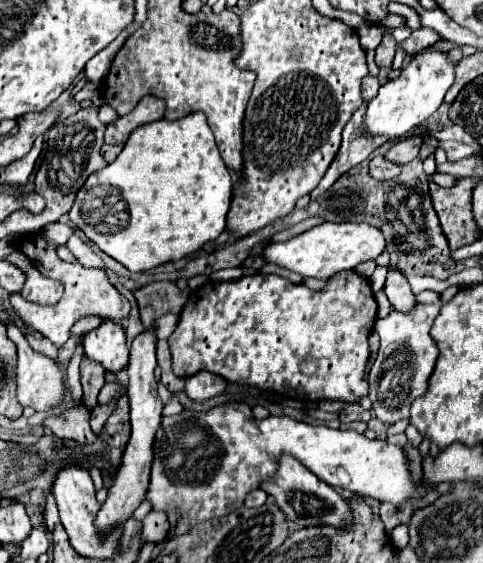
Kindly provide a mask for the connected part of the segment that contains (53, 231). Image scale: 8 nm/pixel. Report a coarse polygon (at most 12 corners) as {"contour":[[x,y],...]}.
{"contour":[[62,222],[44,226],[46,240],[59,246],[72,236],[72,228]]}

